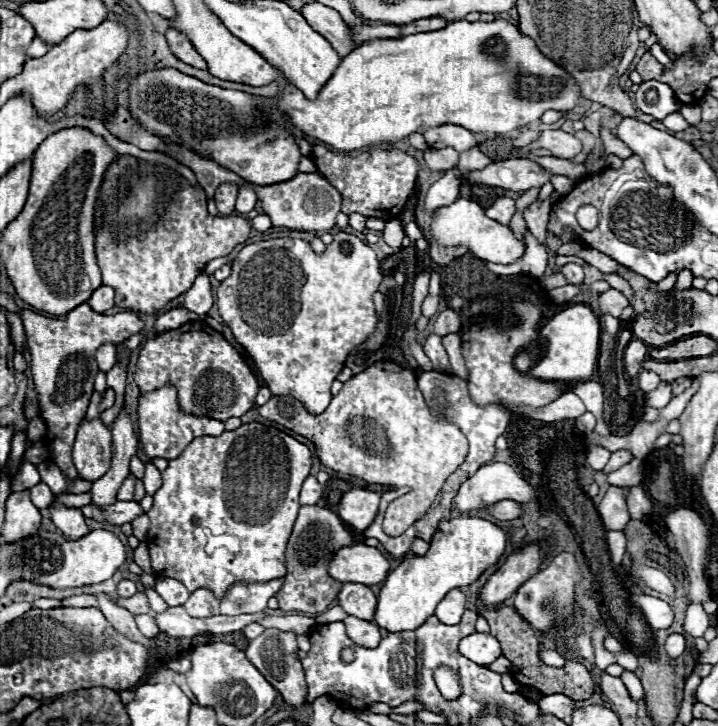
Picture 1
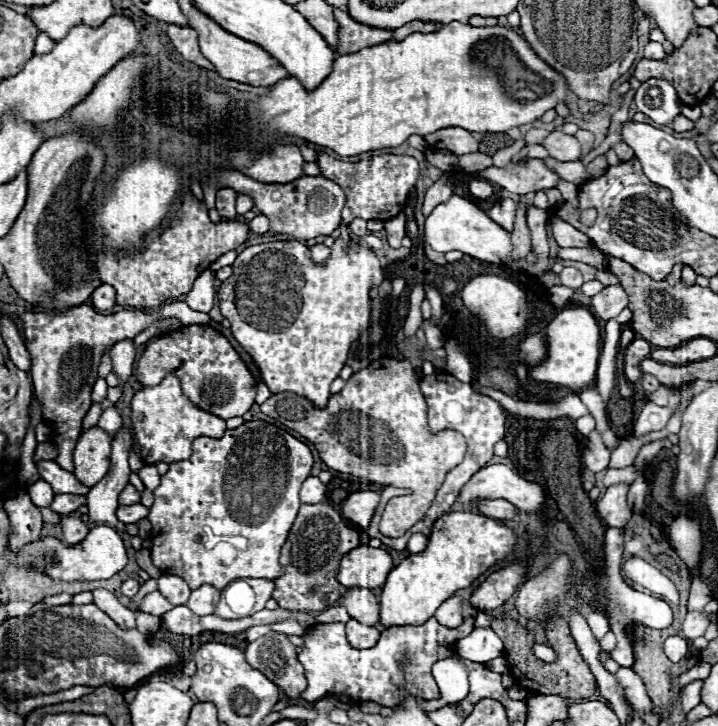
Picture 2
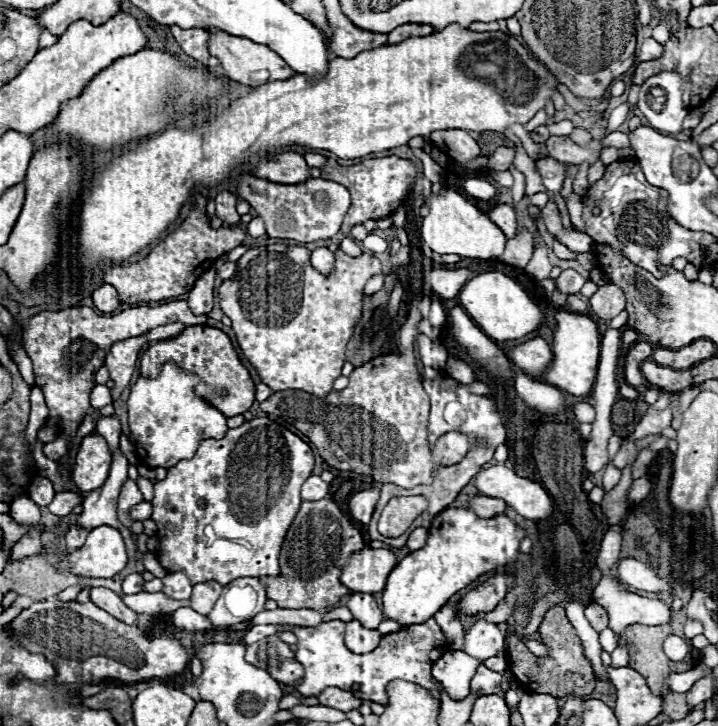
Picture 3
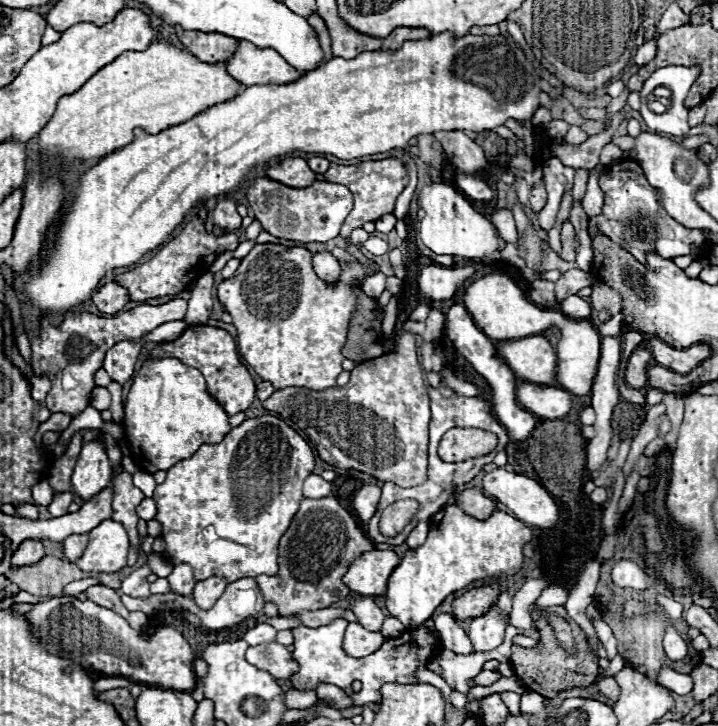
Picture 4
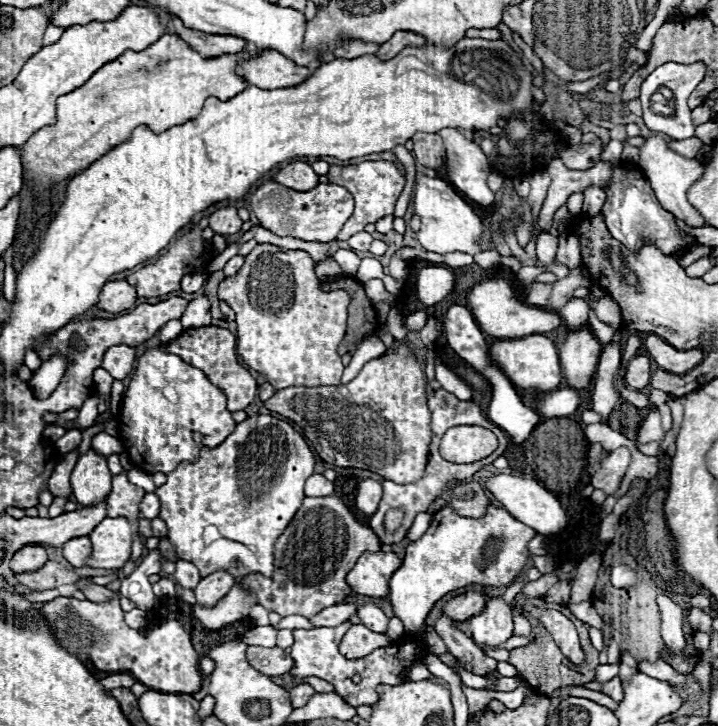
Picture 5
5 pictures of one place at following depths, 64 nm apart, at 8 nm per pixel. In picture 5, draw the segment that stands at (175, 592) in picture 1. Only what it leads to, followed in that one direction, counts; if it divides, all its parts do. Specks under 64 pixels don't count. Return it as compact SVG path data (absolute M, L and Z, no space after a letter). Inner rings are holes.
M178 560L178 562L176 562L174 578L176 578L176 582L178 582L182 588L192 590L192 588L196 588L196 584L200 582L200 572L198 572L198 568L196 568L192 562Z

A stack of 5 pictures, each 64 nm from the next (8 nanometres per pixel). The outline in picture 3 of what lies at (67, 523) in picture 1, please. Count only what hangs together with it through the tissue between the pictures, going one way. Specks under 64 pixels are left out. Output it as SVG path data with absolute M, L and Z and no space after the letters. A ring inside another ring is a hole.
M76 528L70 530L66 534L66 552L72 554L72 552L76 552L76 548L82 548L86 536L88 536L88 530L76 530Z

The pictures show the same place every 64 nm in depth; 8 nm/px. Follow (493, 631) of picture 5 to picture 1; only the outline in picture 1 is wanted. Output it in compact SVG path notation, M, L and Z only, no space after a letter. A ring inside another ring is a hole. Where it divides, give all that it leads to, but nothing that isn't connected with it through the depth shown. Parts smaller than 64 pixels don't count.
M474 632L460 640L460 654L478 666L490 666L498 656L502 656L500 642L486 632Z

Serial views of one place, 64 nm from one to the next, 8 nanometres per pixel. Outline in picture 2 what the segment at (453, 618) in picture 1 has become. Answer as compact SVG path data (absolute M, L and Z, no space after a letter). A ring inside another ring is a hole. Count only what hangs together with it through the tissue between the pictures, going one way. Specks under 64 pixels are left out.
M458 596L448 598L434 614L434 618L446 628L458 628L462 624L462 600Z

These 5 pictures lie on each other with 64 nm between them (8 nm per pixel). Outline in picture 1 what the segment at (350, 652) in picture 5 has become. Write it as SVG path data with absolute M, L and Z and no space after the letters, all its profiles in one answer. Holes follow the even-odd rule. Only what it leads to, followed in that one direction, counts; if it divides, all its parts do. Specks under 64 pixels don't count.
M348 616L344 620L344 626L346 626L346 634L352 642L356 642L358 646L362 648L376 648L382 634L380 634L380 628L376 628L376 624L372 622L364 622L360 618L354 618L354 616Z

